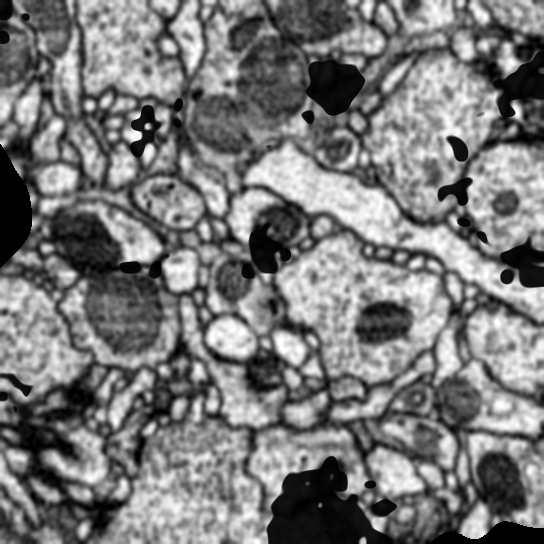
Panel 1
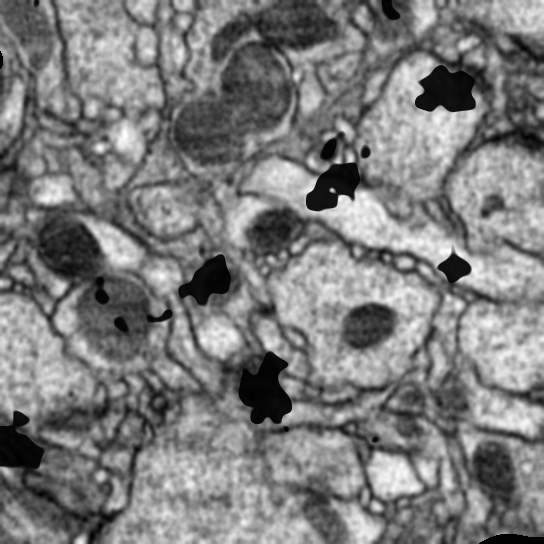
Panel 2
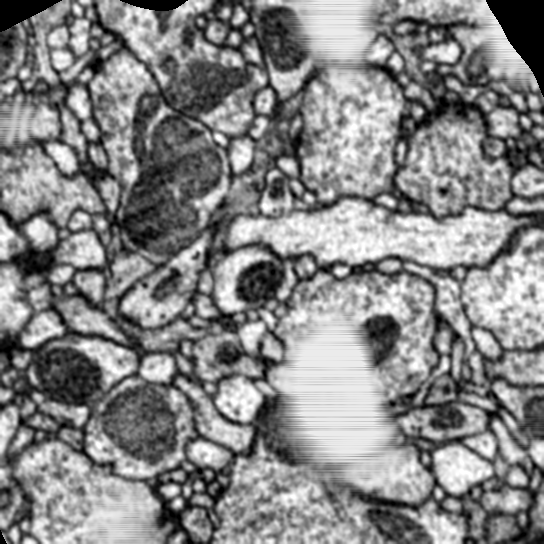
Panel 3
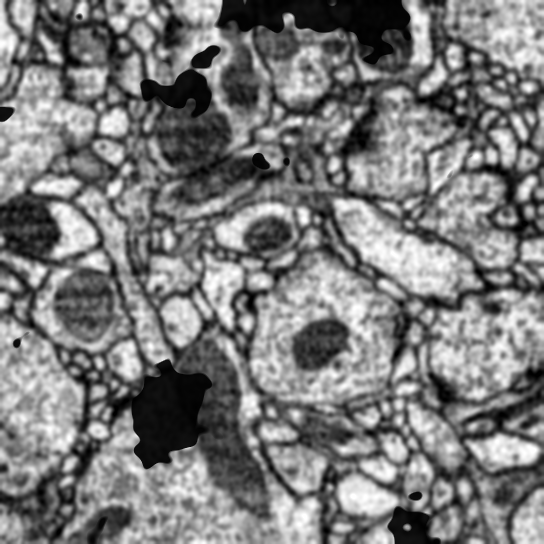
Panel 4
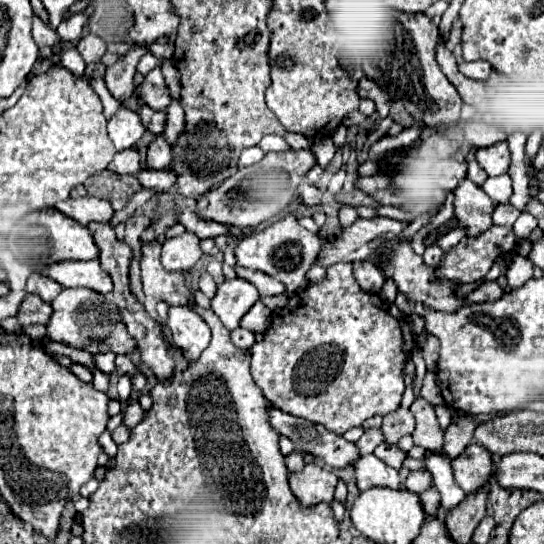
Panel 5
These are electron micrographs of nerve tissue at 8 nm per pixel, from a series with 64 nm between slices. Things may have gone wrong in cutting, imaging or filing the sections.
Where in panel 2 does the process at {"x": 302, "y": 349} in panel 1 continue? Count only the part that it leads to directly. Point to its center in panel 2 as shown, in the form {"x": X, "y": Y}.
{"x": 272, "y": 337}

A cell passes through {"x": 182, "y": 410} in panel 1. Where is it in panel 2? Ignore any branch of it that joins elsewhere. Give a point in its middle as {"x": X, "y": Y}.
{"x": 171, "y": 414}

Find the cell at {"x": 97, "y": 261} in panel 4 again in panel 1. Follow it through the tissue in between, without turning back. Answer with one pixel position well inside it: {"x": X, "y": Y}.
{"x": 179, "y": 268}

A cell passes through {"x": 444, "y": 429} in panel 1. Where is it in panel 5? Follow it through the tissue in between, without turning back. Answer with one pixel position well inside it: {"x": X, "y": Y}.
{"x": 312, "y": 438}

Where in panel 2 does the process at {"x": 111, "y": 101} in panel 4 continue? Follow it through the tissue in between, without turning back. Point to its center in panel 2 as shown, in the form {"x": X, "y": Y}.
{"x": 136, "y": 109}

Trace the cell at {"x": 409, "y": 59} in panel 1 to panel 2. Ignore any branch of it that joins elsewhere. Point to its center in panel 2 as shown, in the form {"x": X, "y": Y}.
{"x": 373, "y": 88}

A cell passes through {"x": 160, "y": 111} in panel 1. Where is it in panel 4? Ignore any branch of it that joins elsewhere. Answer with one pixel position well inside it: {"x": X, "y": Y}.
{"x": 138, "y": 107}

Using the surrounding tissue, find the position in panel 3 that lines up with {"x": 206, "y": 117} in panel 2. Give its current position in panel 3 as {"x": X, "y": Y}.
{"x": 150, "y": 207}

